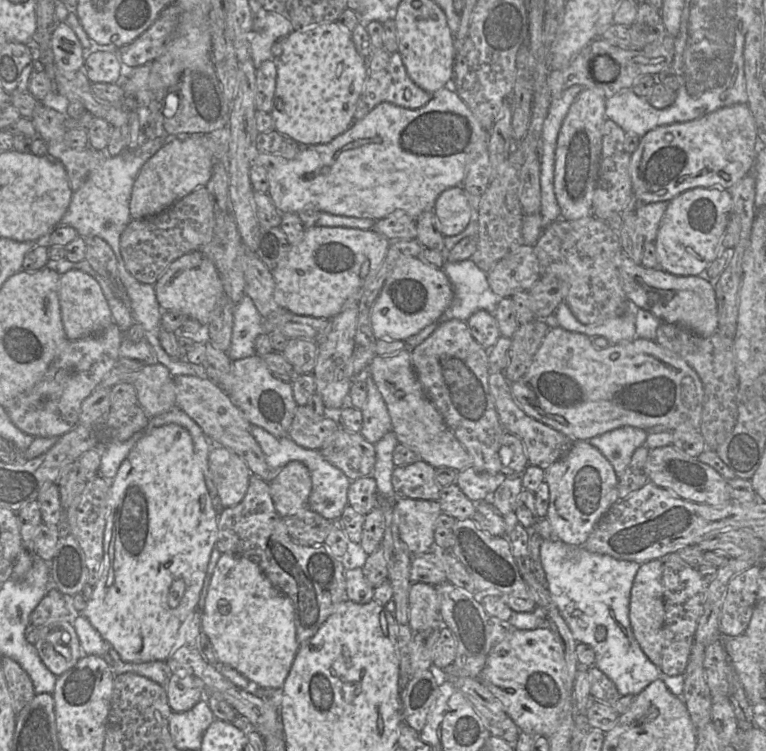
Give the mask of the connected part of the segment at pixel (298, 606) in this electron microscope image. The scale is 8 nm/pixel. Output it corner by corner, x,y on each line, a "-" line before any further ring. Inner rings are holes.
256,475
250,476
242,501
220,512
215,546
221,553
241,555
257,563
272,584
291,599
299,645
317,633
339,603
348,600
342,560
334,557
324,543
303,546
293,541
274,507
270,483

